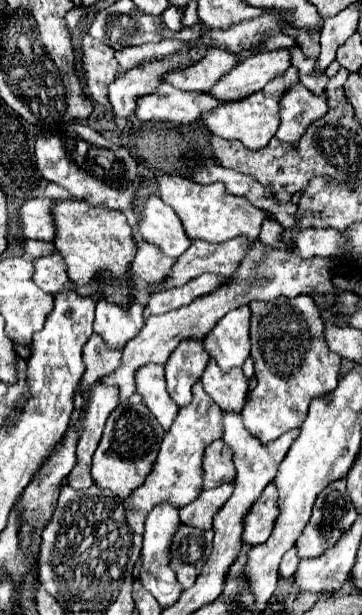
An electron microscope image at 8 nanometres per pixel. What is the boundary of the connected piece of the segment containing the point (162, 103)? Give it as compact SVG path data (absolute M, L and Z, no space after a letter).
M162 82L158 94L138 98L136 118L140 122L170 122L176 126L194 126L204 112L226 104L204 92L182 92L168 82Z

